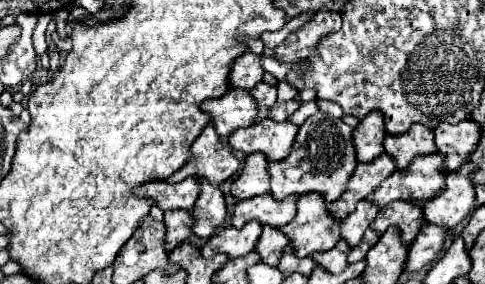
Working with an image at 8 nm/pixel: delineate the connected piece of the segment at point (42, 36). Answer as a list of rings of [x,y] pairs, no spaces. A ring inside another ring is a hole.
[[[38,17],[38,23],[33,31],[32,41],[38,56],[44,54],[48,49],[46,43],[46,30],[51,19],[51,17]]]

